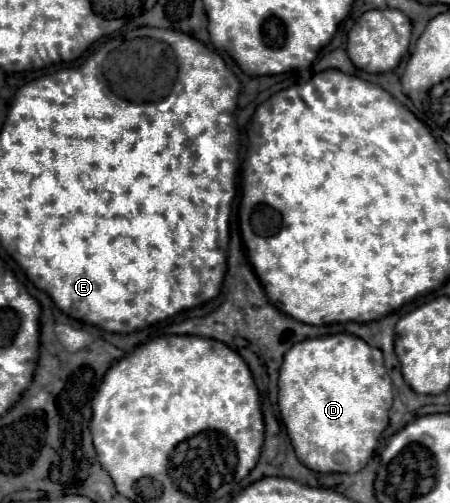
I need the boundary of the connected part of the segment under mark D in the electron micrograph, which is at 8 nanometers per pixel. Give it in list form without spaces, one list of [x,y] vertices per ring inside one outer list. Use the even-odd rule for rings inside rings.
[[[348,333],[296,343],[280,367],[278,407],[298,459],[316,473],[358,473],[388,425],[392,381],[380,349]]]

